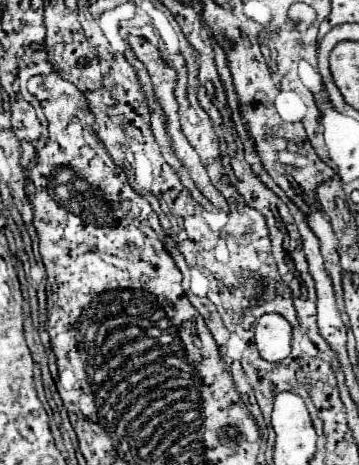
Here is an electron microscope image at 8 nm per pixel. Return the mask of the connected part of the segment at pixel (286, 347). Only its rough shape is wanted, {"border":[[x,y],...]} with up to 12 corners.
{"border":[[264,314],[256,346],[264,360],[284,360],[292,350],[290,322]]}

